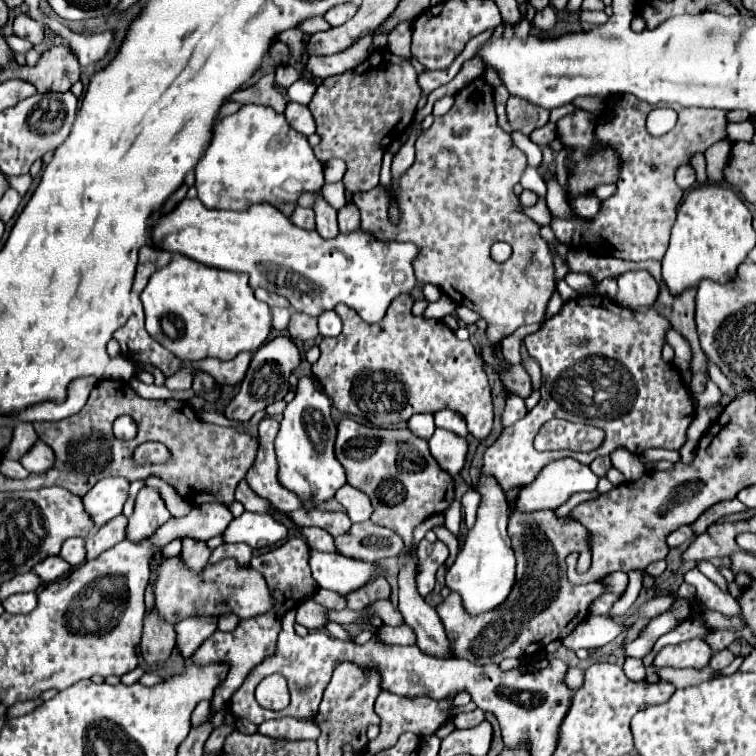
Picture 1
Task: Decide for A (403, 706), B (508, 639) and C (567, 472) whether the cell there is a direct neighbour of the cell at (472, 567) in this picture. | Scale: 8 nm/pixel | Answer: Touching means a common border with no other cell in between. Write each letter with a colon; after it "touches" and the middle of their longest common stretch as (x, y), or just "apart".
A: apart
B: touches (511, 589)
C: touches (507, 506)

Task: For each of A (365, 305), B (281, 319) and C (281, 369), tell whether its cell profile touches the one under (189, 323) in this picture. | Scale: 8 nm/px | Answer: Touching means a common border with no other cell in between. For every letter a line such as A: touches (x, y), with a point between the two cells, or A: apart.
A: touches (215, 267)
B: touches (271, 318)
C: touches (257, 347)

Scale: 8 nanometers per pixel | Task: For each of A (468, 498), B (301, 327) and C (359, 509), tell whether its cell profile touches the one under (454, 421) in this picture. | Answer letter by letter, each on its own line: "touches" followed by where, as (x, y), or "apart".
A: apart
B: apart
C: apart

